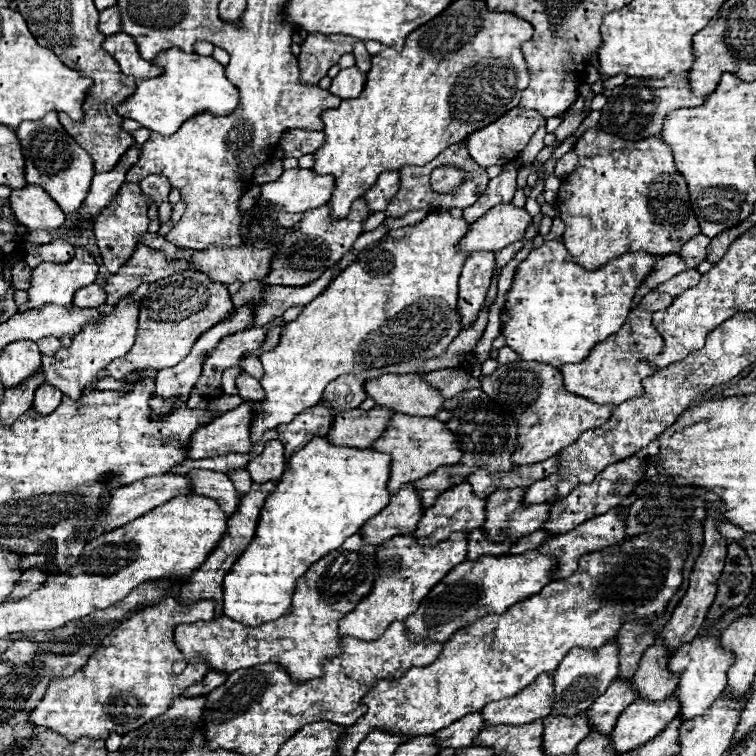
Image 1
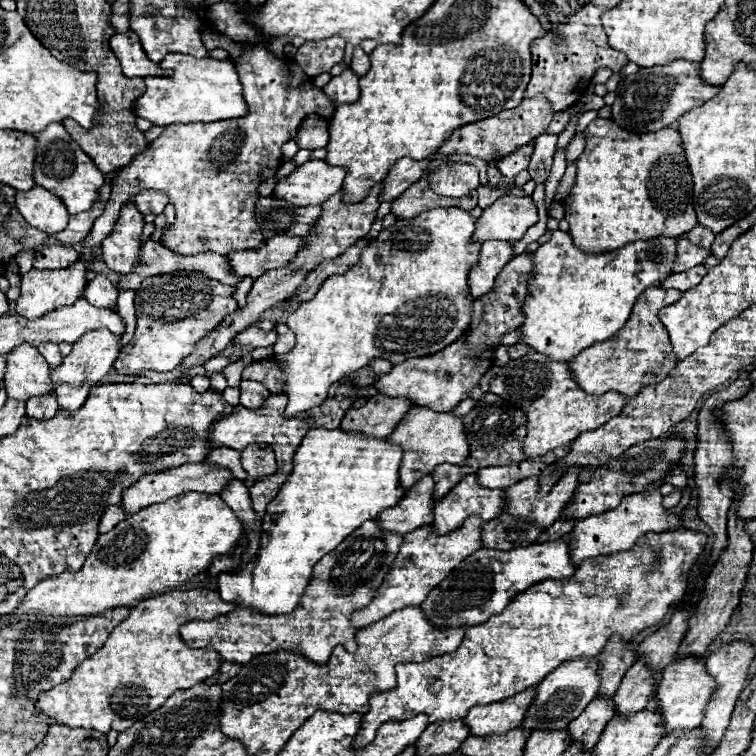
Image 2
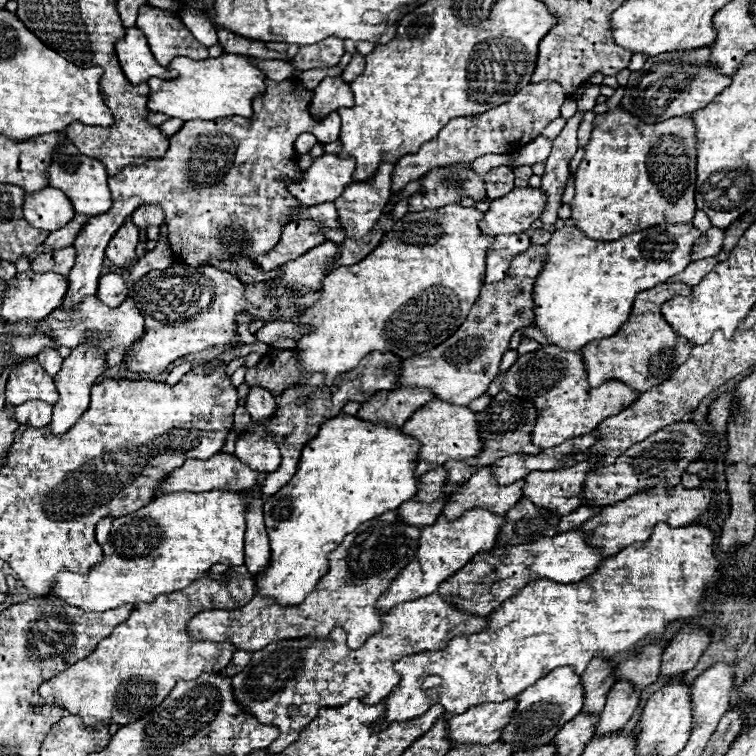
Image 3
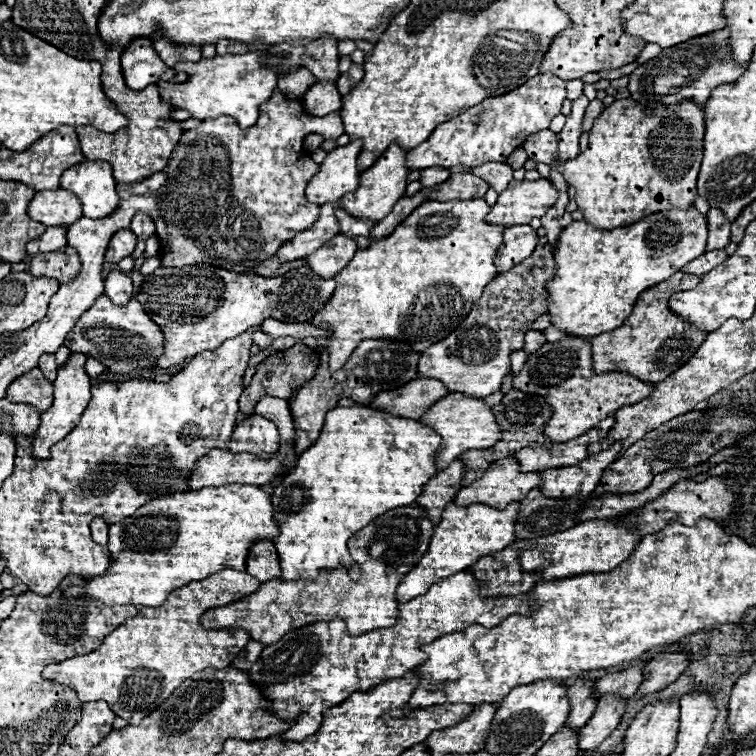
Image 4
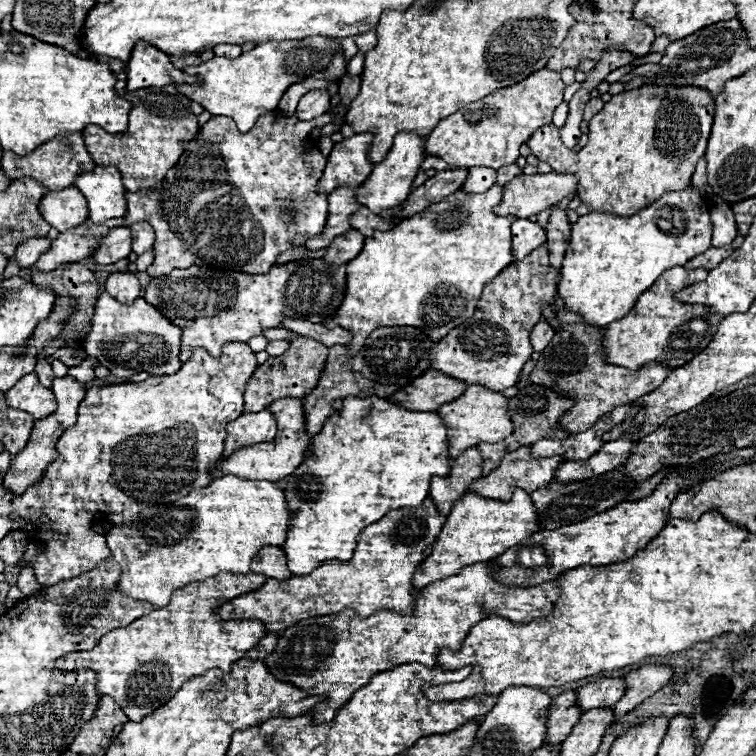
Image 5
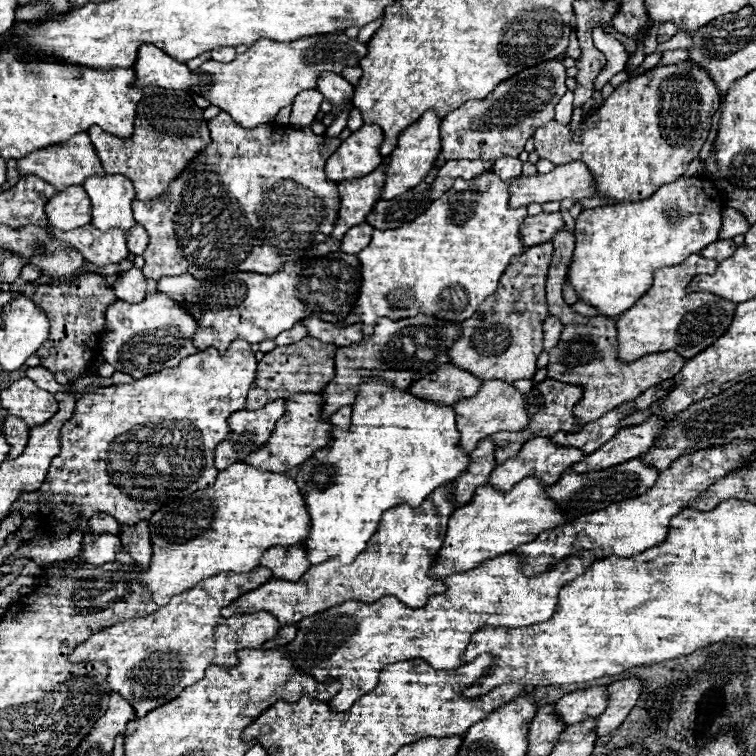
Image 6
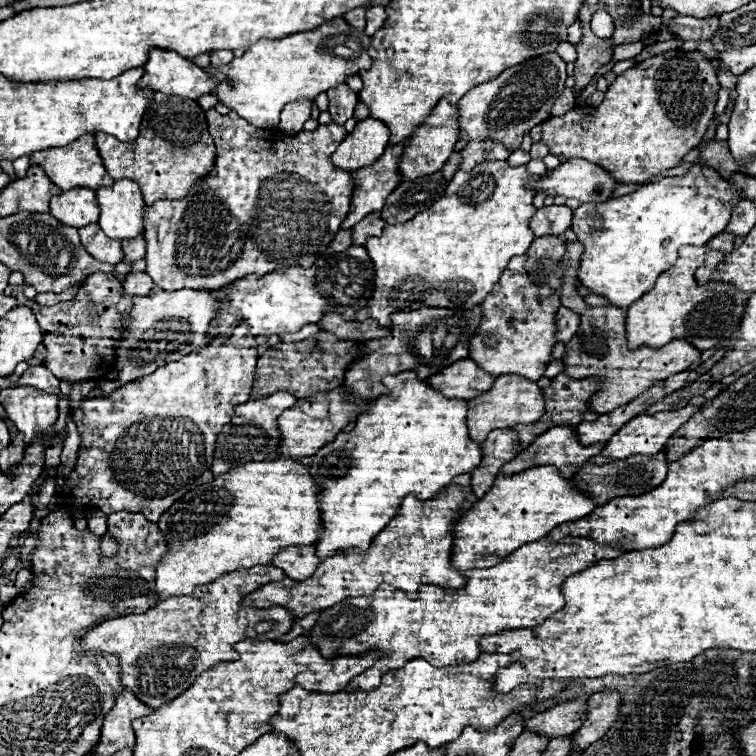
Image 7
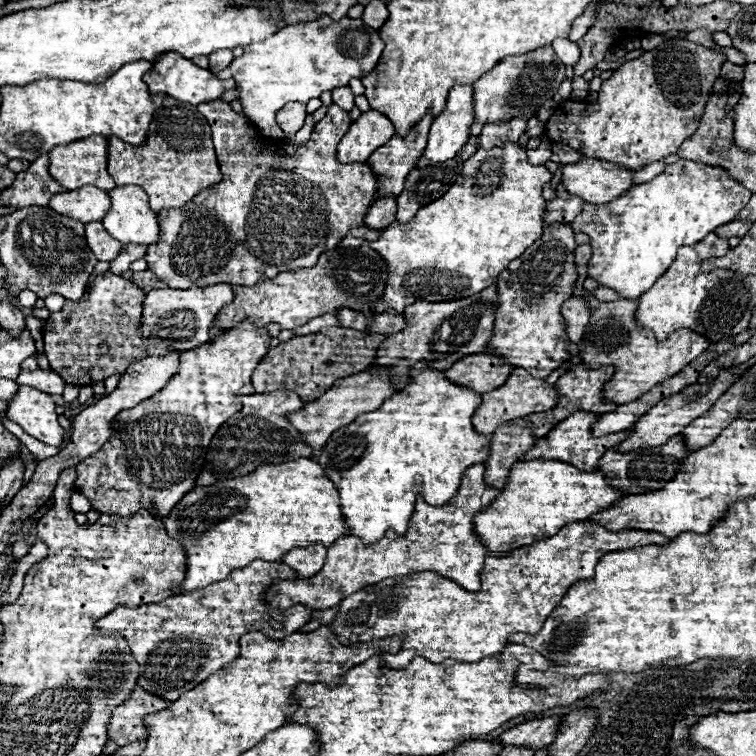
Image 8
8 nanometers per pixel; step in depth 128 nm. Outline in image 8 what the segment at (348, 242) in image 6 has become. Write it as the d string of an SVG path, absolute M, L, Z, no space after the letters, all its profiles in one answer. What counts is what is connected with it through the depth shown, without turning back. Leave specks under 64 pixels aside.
M396 198L376 200L364 218L364 226L372 230L384 230L388 224L394 222L394 208L396 208Z

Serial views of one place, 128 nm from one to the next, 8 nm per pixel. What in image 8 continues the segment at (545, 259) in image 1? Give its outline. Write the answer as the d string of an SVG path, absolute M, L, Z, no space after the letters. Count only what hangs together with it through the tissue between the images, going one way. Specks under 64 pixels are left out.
M680 160L656 176L652 182L632 186L608 204L584 204L582 212L574 218L574 232L584 232L590 236L592 258L588 262L588 276L600 286L612 288L622 300L640 298L654 282L670 268L680 246L692 246L704 240L718 226L732 222L738 212L746 206L752 192L732 180L724 168L714 168L708 164L698 164L692 160Z

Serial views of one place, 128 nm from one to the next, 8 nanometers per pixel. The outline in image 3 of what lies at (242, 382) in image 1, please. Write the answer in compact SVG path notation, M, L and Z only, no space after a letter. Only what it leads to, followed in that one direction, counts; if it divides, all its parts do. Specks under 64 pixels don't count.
M252 386L248 396L246 396L246 410L252 418L266 420L266 418L274 416L274 412L276 412L274 396L260 386Z

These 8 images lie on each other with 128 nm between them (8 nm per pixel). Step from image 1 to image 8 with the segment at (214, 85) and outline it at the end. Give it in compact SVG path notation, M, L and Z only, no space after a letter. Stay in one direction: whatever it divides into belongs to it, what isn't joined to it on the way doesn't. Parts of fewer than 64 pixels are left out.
M320 16L312 22L284 26L264 42L248 44L240 58L234 58L228 68L218 72L218 78L236 80L238 102L262 135L283 139L284 132L274 116L284 104L306 104L312 98L320 98L322 92L348 86L350 78L360 78L376 66L382 50L384 44L378 30L364 26L362 20L330 20L330 16Z

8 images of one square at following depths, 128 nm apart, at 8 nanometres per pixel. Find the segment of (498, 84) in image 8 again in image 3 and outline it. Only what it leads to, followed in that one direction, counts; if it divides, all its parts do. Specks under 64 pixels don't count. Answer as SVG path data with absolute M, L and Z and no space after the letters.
M542 82L542 84L528 84L522 88L522 92L514 94L510 102L500 104L498 108L492 108L490 112L484 112L482 116L466 116L466 118L454 118L442 132L426 142L418 154L402 156L392 172L392 192L400 192L408 182L422 178L426 172L448 166L456 162L474 162L476 158L484 154L514 154L534 138L542 134L542 130L560 116L560 106L566 100L564 88L554 82Z

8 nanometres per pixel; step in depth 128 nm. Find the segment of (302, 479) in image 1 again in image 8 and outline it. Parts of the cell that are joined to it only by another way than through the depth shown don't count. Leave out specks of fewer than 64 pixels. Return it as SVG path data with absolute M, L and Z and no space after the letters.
M414 364L412 382L408 386L384 400L378 410L360 414L350 426L346 426L344 436L330 440L320 450L316 462L324 468L326 476L334 482L340 494L342 516L350 536L358 536L368 544L372 540L380 540L388 528L394 528L396 534L404 534L412 514L412 504L418 494L422 494L424 500L432 506L442 506L454 496L464 470L472 464L486 462L490 454L490 438L478 434L470 422L478 406L480 394L474 394L464 386L452 386L444 378L444 372L434 372L424 368L424 364Z

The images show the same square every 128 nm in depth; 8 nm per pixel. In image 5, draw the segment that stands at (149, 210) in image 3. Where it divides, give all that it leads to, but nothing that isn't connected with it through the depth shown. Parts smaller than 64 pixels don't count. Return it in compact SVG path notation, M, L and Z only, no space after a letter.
M138 222L130 226L132 230L132 250L136 254L144 254L148 248L152 248L154 244L154 230L150 224L146 222Z

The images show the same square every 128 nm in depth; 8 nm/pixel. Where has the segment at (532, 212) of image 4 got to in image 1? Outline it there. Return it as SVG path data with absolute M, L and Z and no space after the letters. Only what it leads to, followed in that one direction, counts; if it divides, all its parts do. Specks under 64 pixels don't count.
M498 204L478 218L466 236L458 242L458 250L472 252L498 252L512 242L524 238L526 228L530 226L530 216L524 208L512 204Z

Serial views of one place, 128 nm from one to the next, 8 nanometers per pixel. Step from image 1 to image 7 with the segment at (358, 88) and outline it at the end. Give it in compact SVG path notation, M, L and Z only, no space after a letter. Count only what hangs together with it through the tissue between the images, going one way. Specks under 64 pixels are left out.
M294 100L290 104L286 104L286 108L282 110L282 118L280 118L280 128L286 136L294 136L302 130L304 122L310 118L312 112L312 102L310 100Z

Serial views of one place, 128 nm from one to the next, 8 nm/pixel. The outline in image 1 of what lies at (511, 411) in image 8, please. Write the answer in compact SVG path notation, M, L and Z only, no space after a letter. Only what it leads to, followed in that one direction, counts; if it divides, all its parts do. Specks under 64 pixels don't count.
M394 414L388 422L386 432L372 444L372 450L390 454L390 480L388 480L388 492L398 492L404 484L410 484L414 480L420 480L428 474L432 474L440 466L452 466L458 464L462 458L462 452L458 450L456 438L452 432L448 432L444 422L438 422L434 418L416 418L406 414Z

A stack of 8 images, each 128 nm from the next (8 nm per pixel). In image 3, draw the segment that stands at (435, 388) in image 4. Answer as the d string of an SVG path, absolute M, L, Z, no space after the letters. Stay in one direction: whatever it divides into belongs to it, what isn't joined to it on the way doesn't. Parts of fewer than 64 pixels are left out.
M398 388L392 392L376 392L362 404L356 416L364 422L402 428L402 424L426 402L434 400L432 392L422 388Z

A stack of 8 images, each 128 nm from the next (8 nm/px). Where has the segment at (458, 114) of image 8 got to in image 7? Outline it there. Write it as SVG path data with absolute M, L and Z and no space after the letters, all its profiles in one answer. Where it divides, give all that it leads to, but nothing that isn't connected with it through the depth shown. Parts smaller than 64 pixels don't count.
M442 98L442 102L436 104L434 112L430 112L430 116L406 138L406 148L404 148L404 154L398 164L402 182L416 180L426 174L434 174L436 170L440 170L444 166L444 162L450 158L454 144L458 140L458 122L456 120L458 120L456 104L448 104L448 100Z

